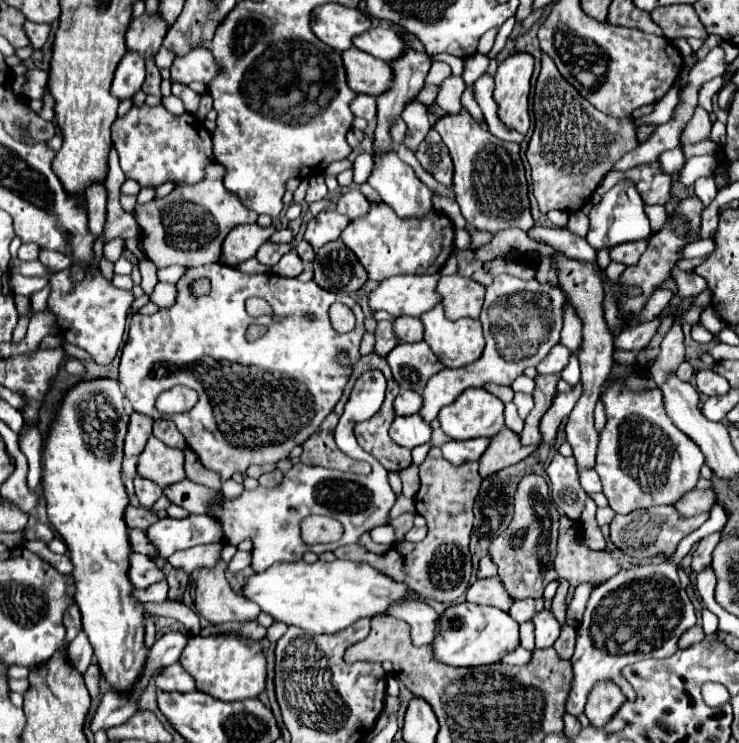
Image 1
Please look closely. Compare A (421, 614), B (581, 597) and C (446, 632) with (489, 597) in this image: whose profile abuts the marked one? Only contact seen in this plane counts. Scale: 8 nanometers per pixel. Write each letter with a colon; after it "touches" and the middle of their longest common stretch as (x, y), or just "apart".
A: apart
B: apart
C: touches (487, 605)

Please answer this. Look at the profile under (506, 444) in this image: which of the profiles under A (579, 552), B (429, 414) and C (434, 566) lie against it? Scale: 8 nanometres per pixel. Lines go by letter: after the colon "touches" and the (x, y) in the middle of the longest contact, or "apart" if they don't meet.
A: apart
B: apart
C: touches (478, 469)

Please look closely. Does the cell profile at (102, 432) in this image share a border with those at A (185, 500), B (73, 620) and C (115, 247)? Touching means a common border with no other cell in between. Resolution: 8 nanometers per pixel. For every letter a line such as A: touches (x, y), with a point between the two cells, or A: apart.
A: apart
B: touches (80, 614)
C: apart

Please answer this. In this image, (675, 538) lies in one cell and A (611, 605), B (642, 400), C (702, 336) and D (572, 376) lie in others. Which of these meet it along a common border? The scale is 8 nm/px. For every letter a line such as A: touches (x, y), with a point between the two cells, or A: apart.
A: touches (680, 543)
B: touches (644, 508)
C: apart
D: apart

